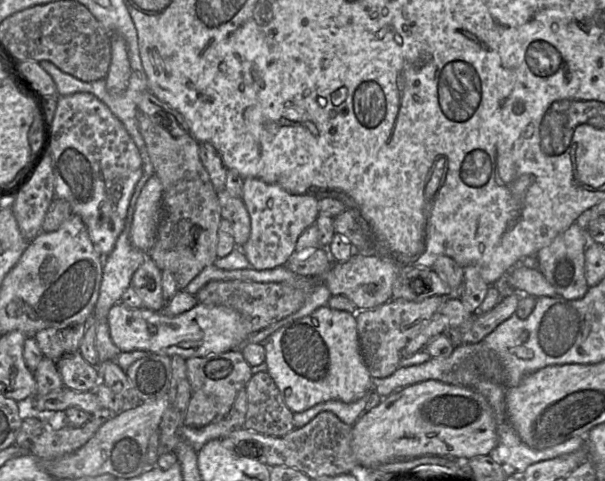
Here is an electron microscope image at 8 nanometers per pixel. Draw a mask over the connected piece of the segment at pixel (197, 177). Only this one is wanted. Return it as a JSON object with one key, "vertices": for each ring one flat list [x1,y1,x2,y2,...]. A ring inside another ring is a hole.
{"vertices":[[138,111,137,124,153,164,154,173,160,179,163,187,161,218,153,246,148,255,161,271,168,270,171,272,178,291,180,291,204,268,213,265,218,258,218,229,221,221,218,194,200,160,199,142,190,133,173,136,167,129,167,126,171,125,170,118,166,120,160,114,150,116]]}

